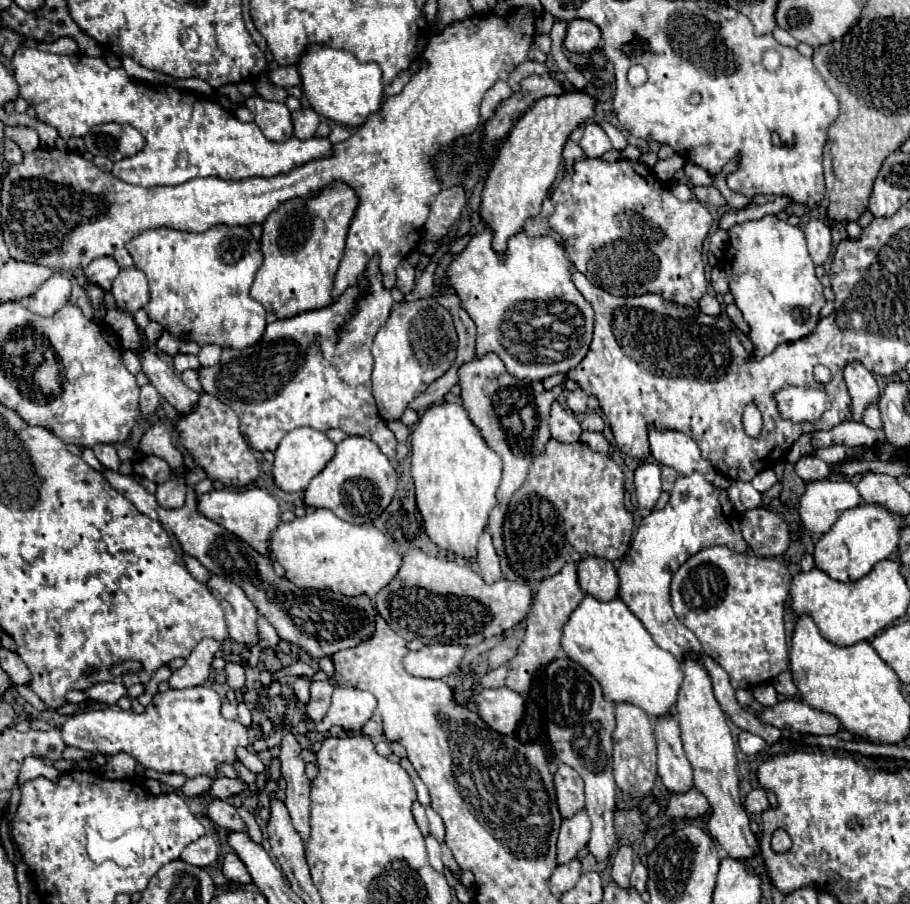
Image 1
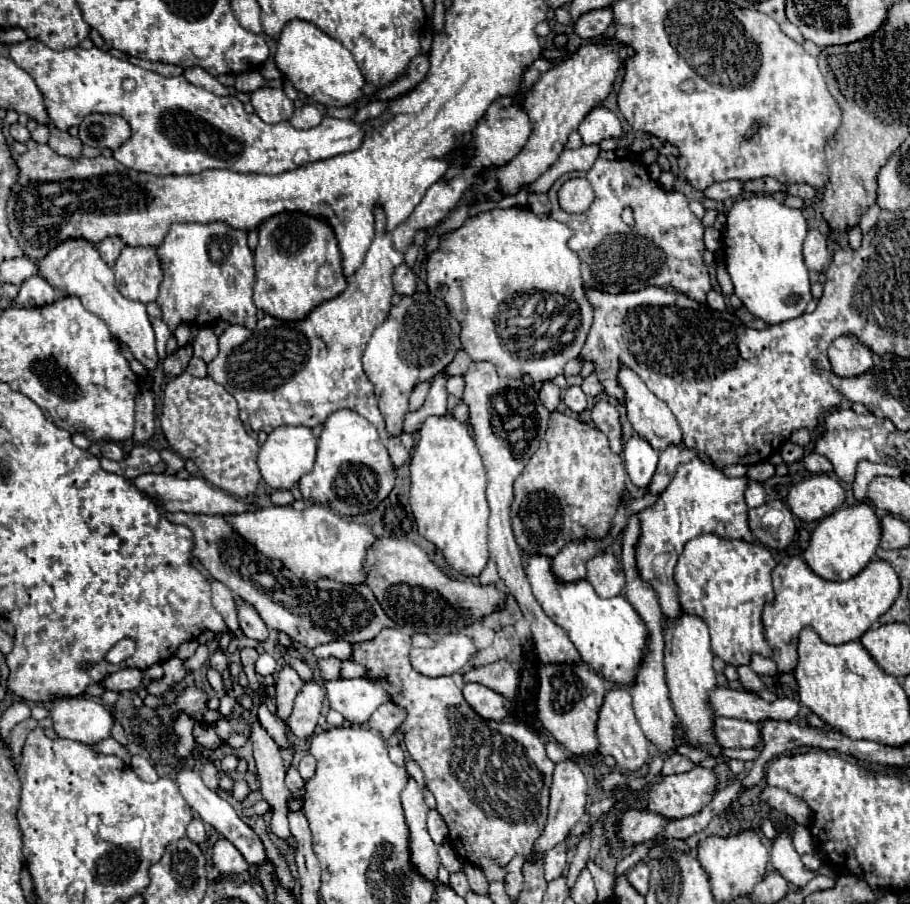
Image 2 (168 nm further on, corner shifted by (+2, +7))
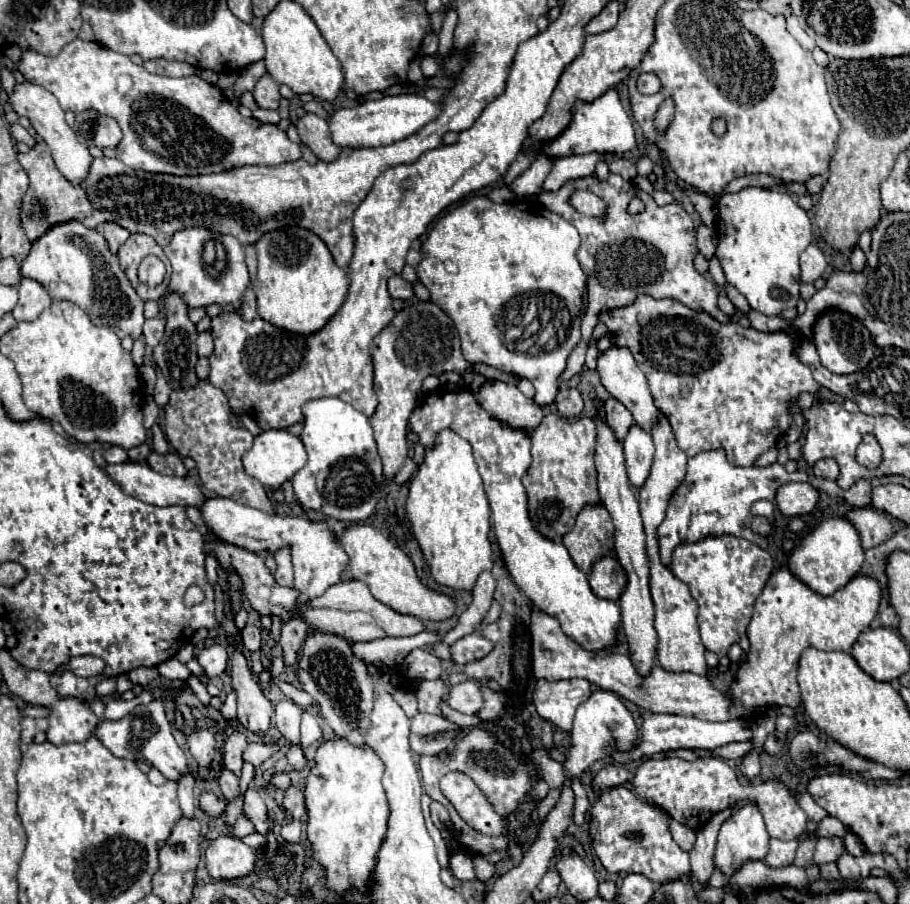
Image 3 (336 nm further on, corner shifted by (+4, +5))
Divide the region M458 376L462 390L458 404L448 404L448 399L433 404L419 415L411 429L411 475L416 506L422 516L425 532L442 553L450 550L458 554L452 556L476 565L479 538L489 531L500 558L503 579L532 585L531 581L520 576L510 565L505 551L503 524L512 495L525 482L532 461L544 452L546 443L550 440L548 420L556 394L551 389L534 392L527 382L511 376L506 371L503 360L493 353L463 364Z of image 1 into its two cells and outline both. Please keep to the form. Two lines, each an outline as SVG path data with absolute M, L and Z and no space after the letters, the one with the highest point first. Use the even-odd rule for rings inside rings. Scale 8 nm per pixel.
M493 353L463 364L458 376L462 390L459 400L468 412L469 420L480 430L488 448L496 452L503 462L502 479L496 491L496 505L491 510L488 527L493 546L500 558L503 579L532 585L531 581L520 576L510 565L505 551L503 524L512 495L525 482L532 461L544 452L546 443L550 440L548 420L551 414L550 406L557 398L556 394L551 389L534 392L527 382L511 376L506 371L503 360Z
M446 399L427 408L419 415L411 429L409 444L415 501L424 522L425 532L438 549L441 549L442 553L450 550L458 554L452 556L476 565L479 538L488 531L491 510L496 505L496 491L502 479L503 462L500 456L484 443L480 430L469 420L462 402L448 404L448 401Z

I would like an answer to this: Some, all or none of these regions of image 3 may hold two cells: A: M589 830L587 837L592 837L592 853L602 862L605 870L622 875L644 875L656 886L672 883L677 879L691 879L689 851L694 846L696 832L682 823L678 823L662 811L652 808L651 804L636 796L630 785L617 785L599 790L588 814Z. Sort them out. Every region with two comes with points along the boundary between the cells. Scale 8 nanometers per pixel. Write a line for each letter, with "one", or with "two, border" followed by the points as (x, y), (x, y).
A: two, border (667, 816), (667, 827), (671, 838), (683, 850), (688, 852)

